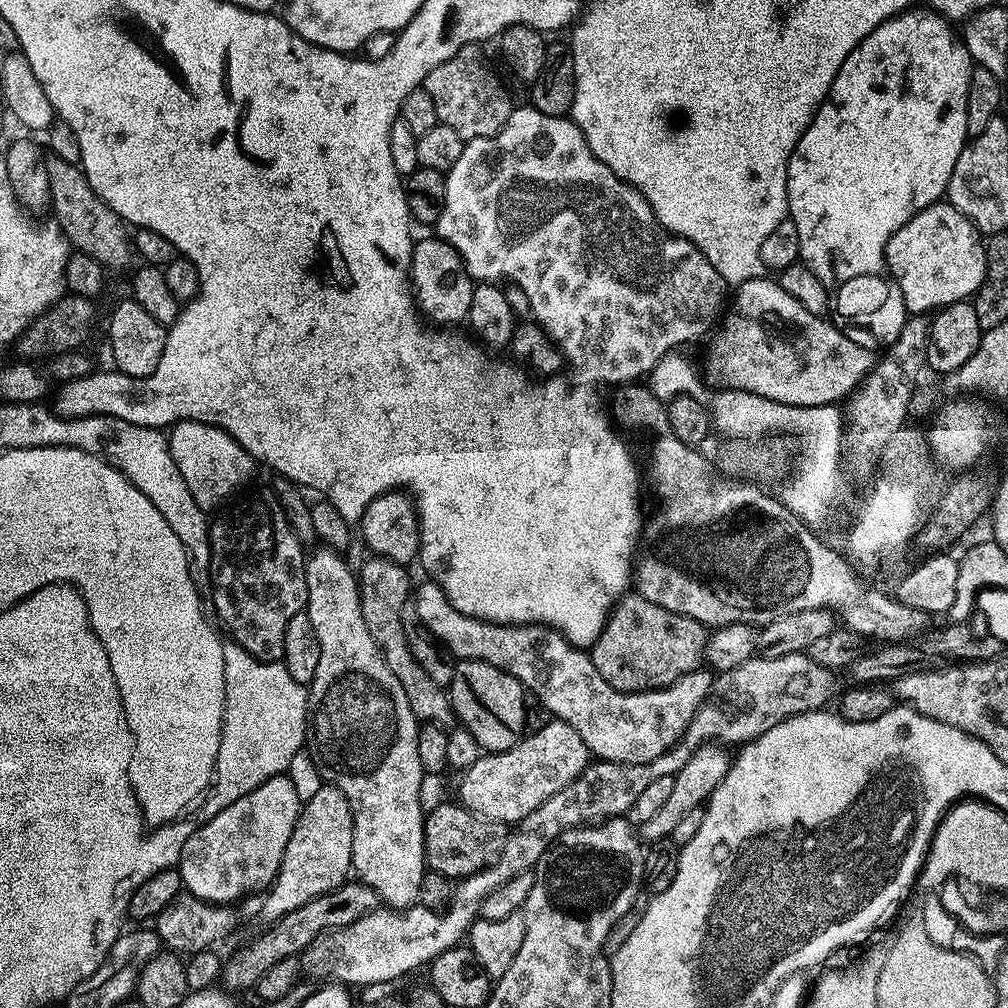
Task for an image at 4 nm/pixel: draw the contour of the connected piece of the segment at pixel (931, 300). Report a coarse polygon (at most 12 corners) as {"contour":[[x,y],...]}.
{"contour":[[953,204],[886,242],[905,313],[975,297],[984,244]]}

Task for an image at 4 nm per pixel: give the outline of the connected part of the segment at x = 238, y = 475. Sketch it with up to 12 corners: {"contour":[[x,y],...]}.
{"contour":[[180,420],[168,450],[210,512],[256,461],[219,425]]}

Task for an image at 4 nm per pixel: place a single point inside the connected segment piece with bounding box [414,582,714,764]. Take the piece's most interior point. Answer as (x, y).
(623, 727)

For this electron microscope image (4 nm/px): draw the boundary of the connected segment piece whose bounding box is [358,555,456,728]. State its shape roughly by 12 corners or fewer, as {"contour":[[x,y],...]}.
{"contour":[[382,556],[358,571],[362,618],[417,721],[446,728],[451,697],[410,654],[408,571]]}

